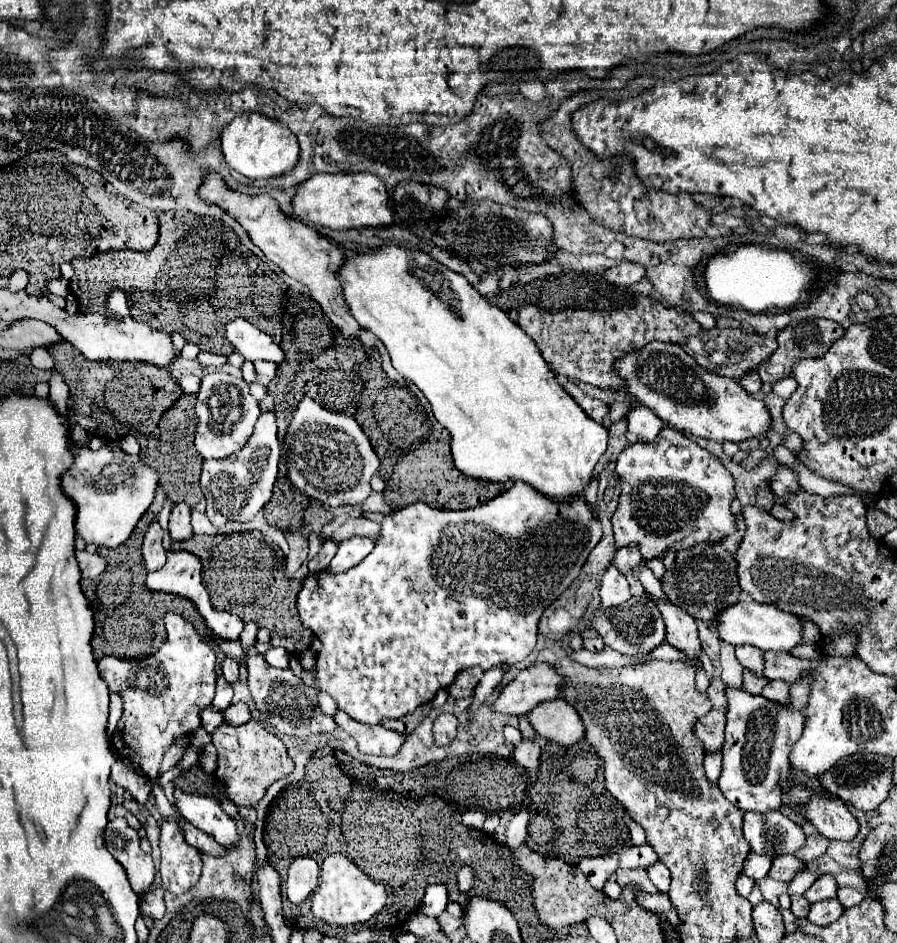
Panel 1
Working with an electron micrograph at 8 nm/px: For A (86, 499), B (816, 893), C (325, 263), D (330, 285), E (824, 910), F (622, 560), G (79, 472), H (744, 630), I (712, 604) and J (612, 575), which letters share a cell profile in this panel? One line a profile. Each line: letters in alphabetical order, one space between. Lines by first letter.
A G
B
C D
E
F
H
I
J

